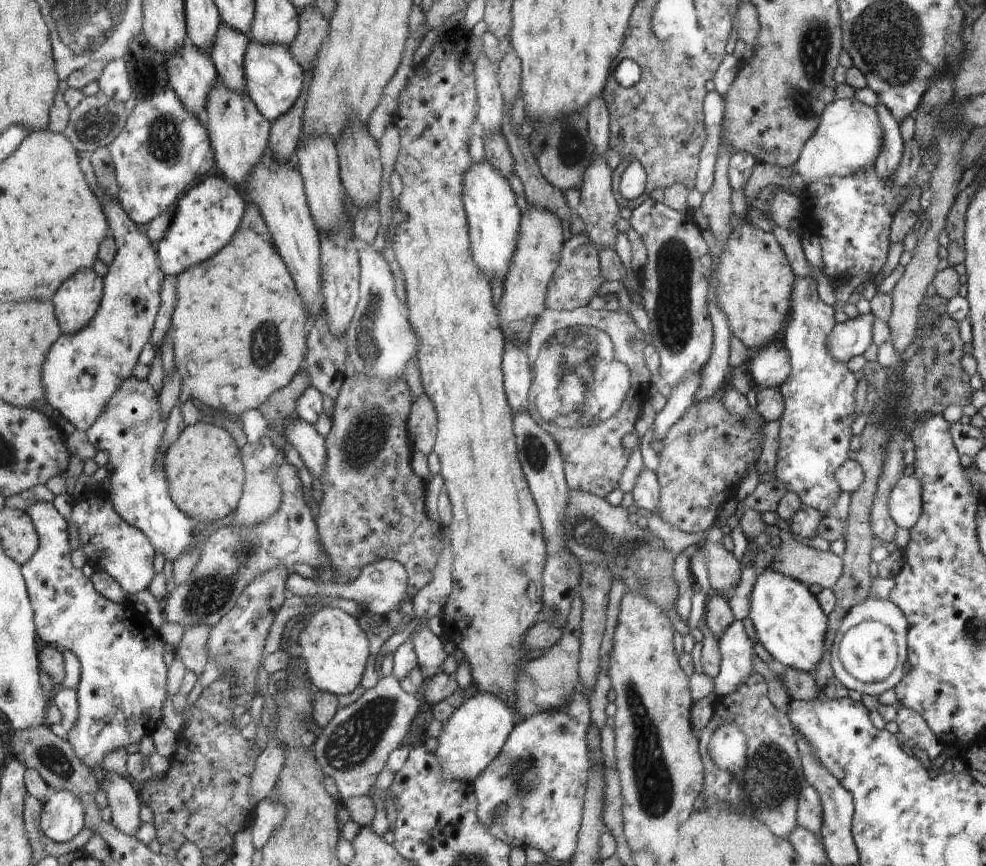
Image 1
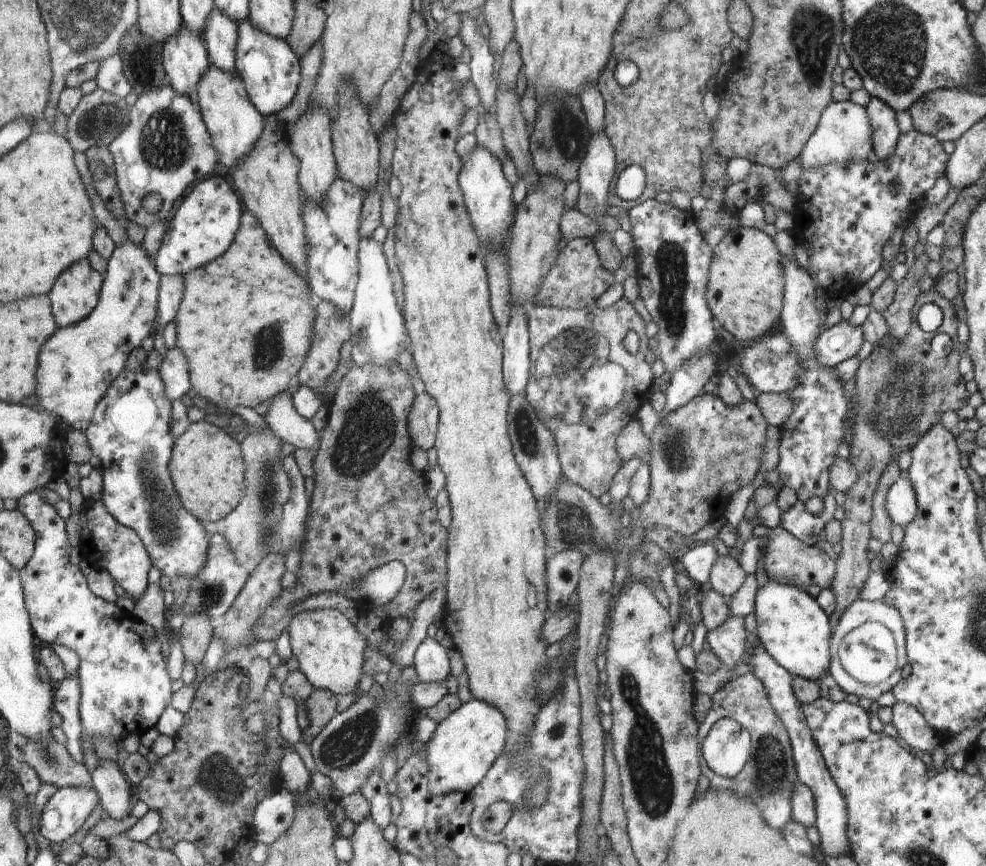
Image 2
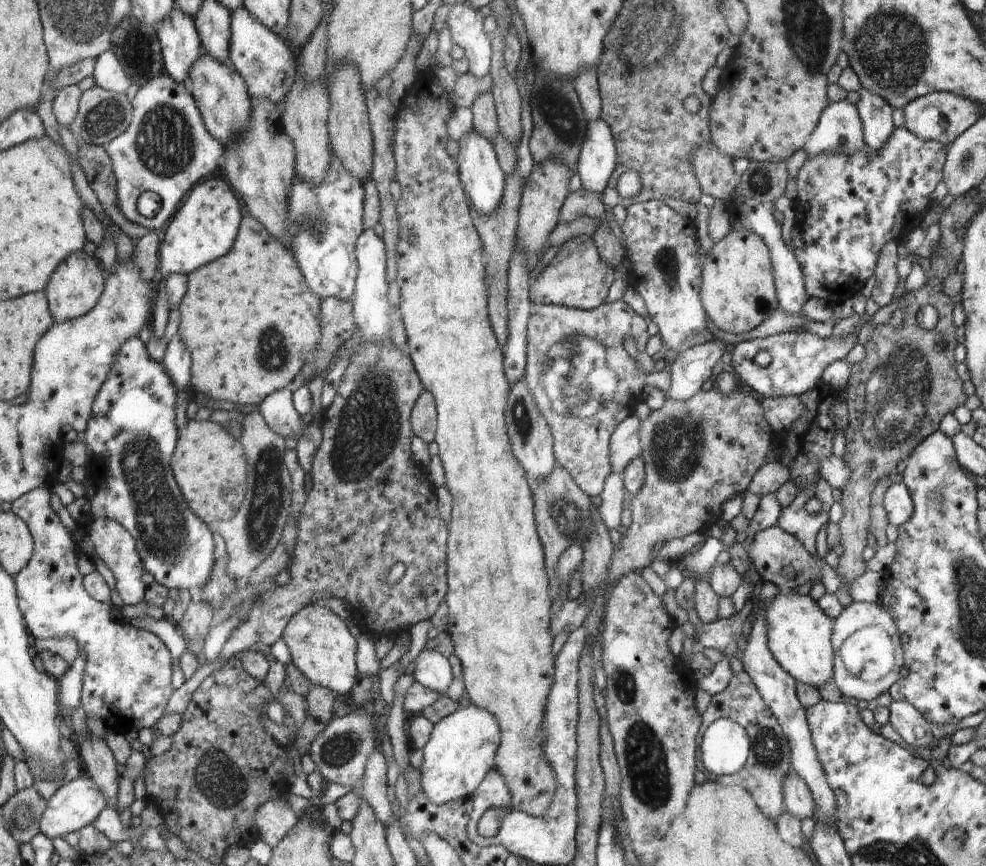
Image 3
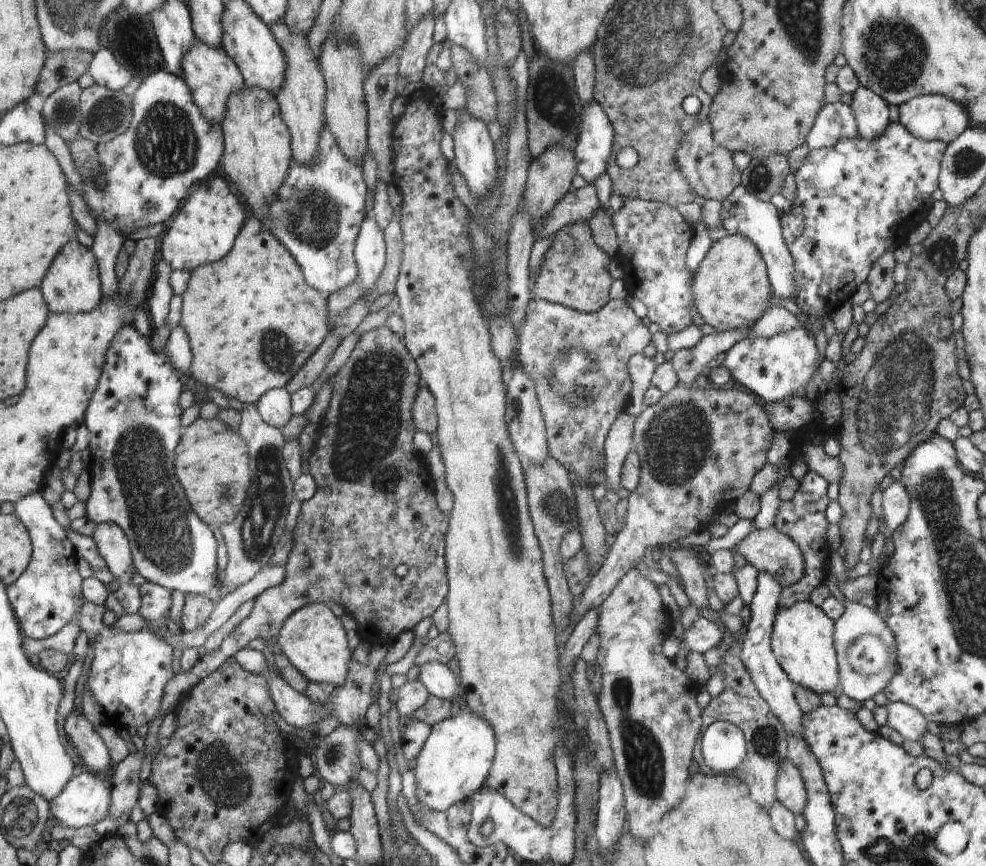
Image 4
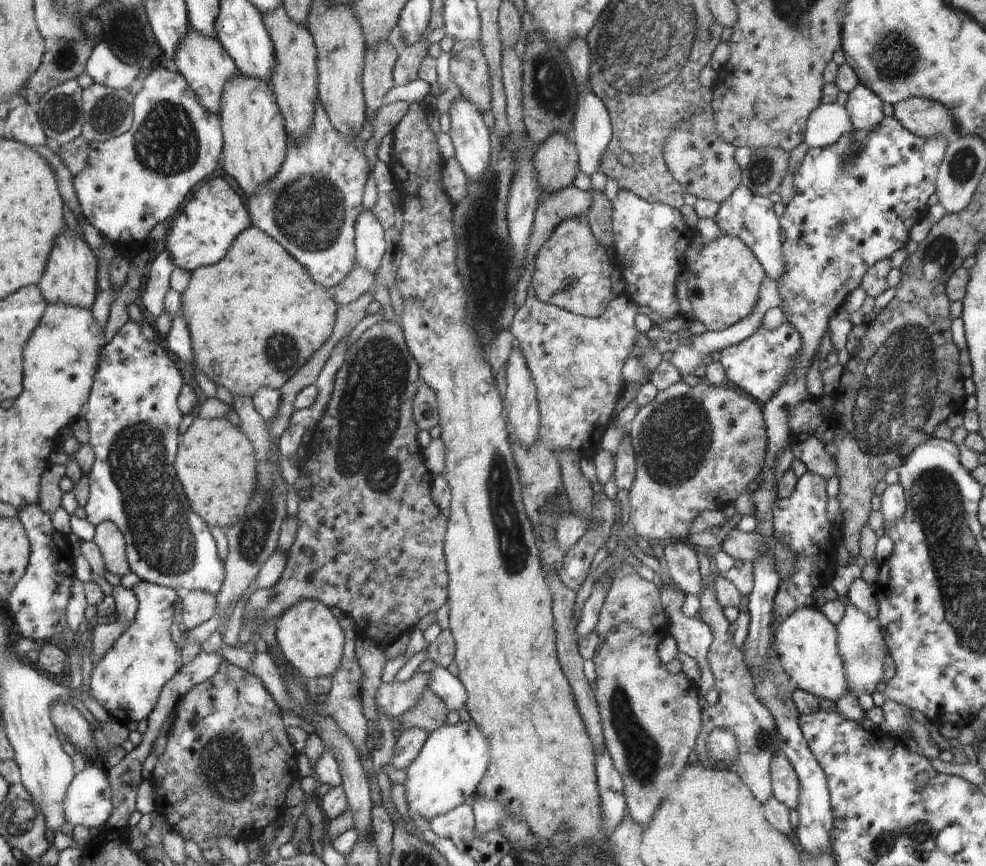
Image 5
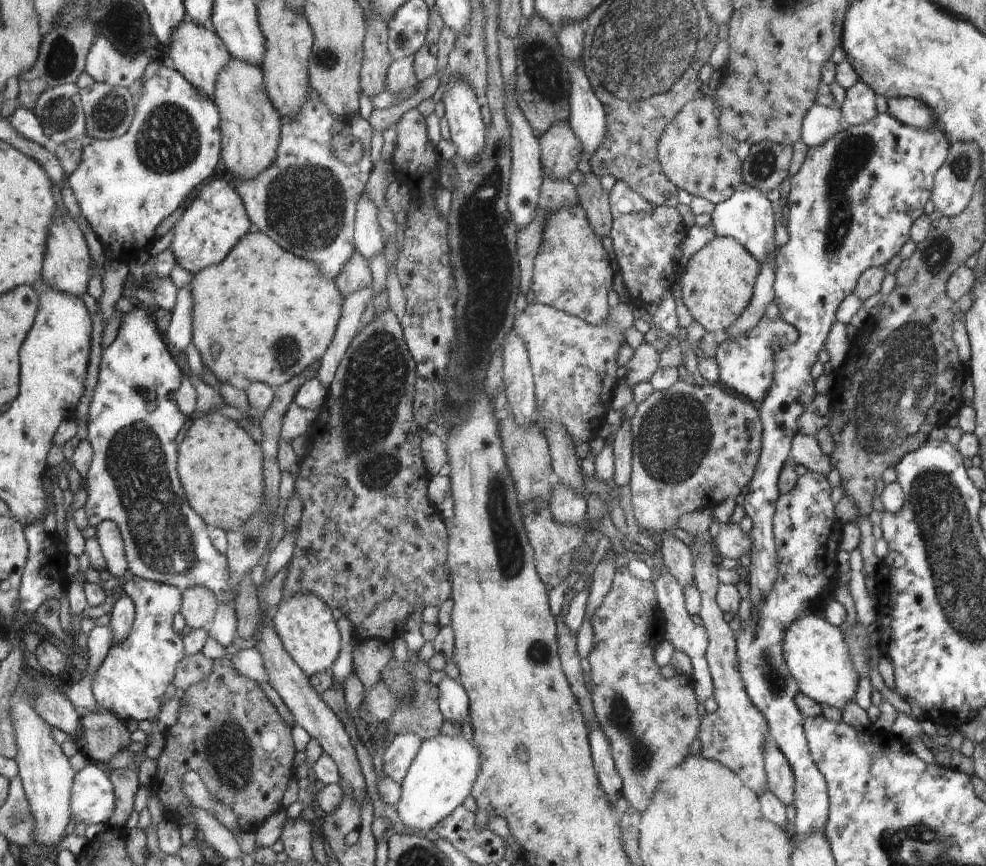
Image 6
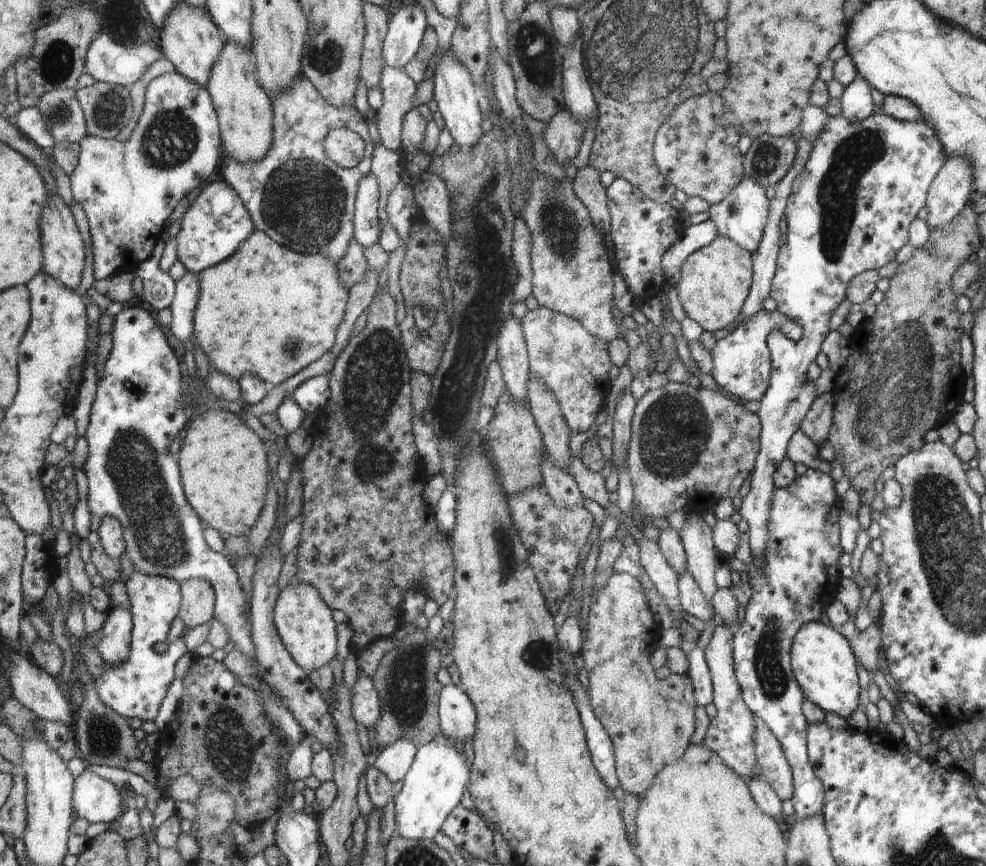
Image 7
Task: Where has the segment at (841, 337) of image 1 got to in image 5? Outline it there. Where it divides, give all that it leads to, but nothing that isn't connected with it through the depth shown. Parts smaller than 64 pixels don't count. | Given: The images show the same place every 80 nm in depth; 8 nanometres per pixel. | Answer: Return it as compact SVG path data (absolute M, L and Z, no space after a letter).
M788 321L768 330L760 327L746 340L730 345L720 351L720 364L724 367L727 379L740 390L747 391L758 402L768 402L783 385L793 362L802 346L799 330Z

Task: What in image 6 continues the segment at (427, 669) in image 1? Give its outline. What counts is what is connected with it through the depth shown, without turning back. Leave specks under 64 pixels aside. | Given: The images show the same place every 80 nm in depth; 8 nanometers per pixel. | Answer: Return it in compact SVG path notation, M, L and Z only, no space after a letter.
M446 676L437 684L440 687L440 706L445 719L450 723L463 724L470 721L470 701L459 680Z

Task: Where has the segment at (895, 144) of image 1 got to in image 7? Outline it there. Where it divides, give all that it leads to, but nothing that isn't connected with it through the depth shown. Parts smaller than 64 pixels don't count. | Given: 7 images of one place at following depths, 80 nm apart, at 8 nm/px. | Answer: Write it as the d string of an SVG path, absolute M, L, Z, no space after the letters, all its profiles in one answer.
M858 76L850 85L844 87L841 96L841 114L846 120L864 120L874 113L872 103L871 84L863 77Z

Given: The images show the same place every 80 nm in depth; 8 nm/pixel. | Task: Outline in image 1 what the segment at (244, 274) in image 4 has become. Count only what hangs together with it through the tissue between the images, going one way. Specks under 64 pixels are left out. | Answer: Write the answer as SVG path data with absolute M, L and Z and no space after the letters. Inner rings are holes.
M247 196L247 212L232 241L215 257L184 270L177 277L177 302L167 334L172 340L176 372L182 378L180 400L196 398L205 406L240 417L246 410L259 409L273 393L295 379L306 360L304 326L309 318L294 282L262 212ZM224 386L234 388L228 404L222 404L220 396L224 394Z

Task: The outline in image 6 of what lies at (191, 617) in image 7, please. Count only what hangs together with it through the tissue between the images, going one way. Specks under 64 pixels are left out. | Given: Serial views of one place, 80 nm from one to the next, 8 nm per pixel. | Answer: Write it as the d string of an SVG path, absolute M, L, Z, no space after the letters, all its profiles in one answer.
M194 585L182 591L182 608L187 630L210 626L218 608L217 598L205 586Z

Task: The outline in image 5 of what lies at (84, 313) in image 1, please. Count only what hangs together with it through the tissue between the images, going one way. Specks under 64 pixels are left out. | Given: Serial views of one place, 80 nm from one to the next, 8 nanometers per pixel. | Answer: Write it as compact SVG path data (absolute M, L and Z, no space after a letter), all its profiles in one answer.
M68 227L60 235L60 242L56 243L56 250L52 251L52 258L48 258L48 270L44 269L42 280L35 284L44 294L48 303L64 303L86 307L94 303L96 298L96 258L88 244Z

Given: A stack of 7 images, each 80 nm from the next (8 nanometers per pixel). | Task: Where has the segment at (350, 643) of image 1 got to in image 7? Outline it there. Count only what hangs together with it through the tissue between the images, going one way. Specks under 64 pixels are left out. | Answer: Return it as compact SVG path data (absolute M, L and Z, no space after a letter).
M296 583L283 588L277 596L274 609L275 625L283 645L294 662L308 673L328 664L337 656L336 623L331 607L313 586Z

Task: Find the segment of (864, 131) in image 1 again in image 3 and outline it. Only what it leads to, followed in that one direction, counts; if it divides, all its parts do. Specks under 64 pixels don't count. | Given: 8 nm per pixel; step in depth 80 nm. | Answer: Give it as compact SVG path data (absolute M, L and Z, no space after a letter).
M847 100L830 103L803 149L808 157L822 153L859 151L866 146L859 109Z

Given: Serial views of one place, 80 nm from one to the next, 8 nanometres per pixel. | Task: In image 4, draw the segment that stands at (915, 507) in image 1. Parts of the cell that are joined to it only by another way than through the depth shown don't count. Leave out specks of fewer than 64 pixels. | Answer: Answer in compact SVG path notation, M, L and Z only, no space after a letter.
M901 481L883 490L883 518L889 531L895 531L906 519L910 508L909 494Z

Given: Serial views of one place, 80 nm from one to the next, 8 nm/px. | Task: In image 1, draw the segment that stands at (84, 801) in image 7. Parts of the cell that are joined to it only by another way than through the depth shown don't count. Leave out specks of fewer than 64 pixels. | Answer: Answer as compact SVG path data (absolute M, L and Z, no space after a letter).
M56 791L44 802L40 828L50 841L66 844L84 828L86 807L78 796L68 791Z

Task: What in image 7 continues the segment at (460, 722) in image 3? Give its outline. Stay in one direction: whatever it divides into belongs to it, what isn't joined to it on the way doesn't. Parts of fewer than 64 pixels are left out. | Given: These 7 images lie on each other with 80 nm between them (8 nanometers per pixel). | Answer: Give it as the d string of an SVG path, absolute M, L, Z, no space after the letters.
M437 739L417 747L414 760L394 796L396 835L417 841L431 840L460 805L460 798L468 782L470 771L466 758L460 756L448 740Z

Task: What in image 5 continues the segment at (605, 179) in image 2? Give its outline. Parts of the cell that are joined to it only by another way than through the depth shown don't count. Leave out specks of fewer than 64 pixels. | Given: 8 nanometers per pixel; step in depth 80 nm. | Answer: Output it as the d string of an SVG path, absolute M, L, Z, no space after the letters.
M588 81L578 85L578 105L576 105L574 125L572 125L571 139L579 151L580 171L590 176L597 172L602 154L612 136L612 127L606 106L594 91L590 88Z

